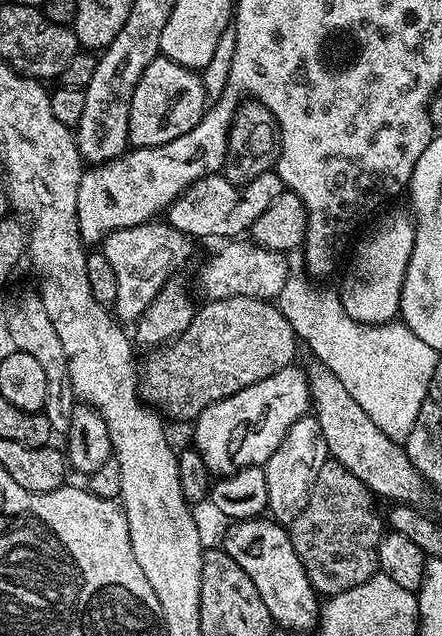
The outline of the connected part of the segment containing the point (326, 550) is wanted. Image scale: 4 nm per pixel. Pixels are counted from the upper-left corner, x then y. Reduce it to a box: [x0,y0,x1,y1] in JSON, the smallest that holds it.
[289,459,385,598]

